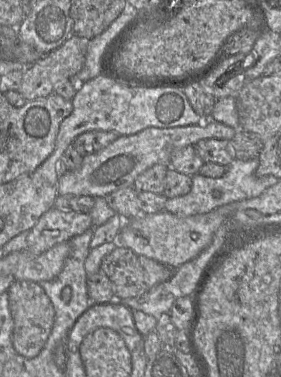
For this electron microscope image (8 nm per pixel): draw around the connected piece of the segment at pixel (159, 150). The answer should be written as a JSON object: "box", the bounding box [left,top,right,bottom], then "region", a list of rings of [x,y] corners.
{"box":[59,118,238,196],"region":[[[204,118],[197,125],[178,126],[173,128],[148,127],[132,135],[120,135],[105,148],[83,158],[82,165],[77,170],[67,170],[59,176],[59,195],[102,196],[124,187],[134,187],[136,178],[148,168],[162,164],[169,167],[173,151],[187,146],[194,146],[202,139],[231,140],[238,129],[218,121]]]}

